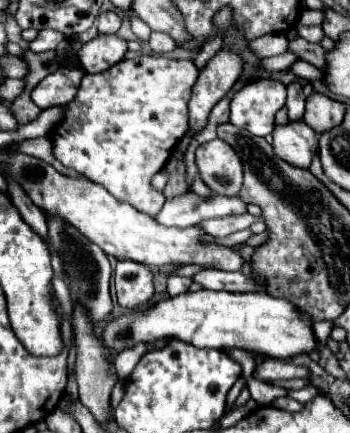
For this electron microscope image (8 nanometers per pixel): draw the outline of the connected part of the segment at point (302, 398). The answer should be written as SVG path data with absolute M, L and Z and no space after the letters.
M308 385L308 387L304 387L304 389L298 389L298 391L292 391L292 389L288 389L286 391L292 399L296 399L296 401L300 401L300 403L308 403L314 395L318 395L320 391L314 387L314 385Z

